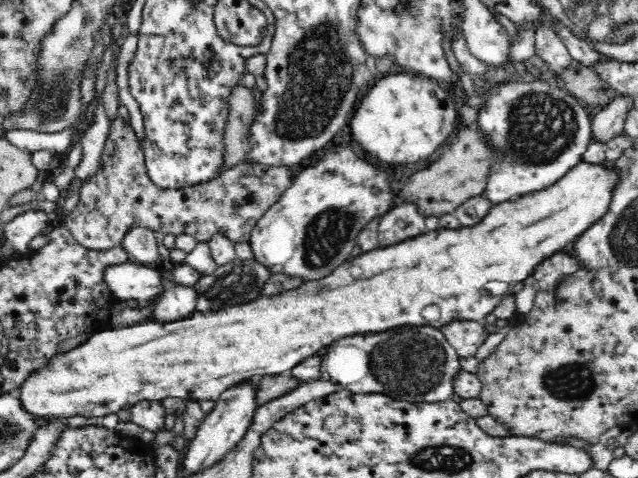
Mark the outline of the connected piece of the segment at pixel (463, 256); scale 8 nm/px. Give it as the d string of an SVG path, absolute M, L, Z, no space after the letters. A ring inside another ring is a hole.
M582 160L578 165L572 167L562 179L556 181L555 184L551 184L548 189L524 194L515 199L494 204L490 208L490 211L488 211L488 215L486 215L478 225L474 225L474 227L460 227L460 229L444 229L440 227L437 230L430 230L418 237L402 241L396 245L368 251L368 253L364 253L364 255L360 255L360 257L354 257L344 261L344 263L340 264L330 275L327 275L322 279L304 281L300 287L292 289L292 291L286 291L286 293L280 293L280 295L264 295L254 301L250 301L250 303L236 305L218 311L194 311L188 319L176 320L172 321L172 323L154 323L147 318L132 326L118 329L106 329L98 332L97 334L94 334L94 337L90 337L90 341L86 341L84 345L80 345L80 347L76 347L76 349L72 349L72 351L68 351L68 353L62 353L62 355L55 354L54 357L52 357L51 363L48 364L46 368L40 369L40 371L36 371L34 375L30 376L30 379L24 383L23 387L17 393L20 395L20 400L23 401L24 408L36 417L48 419L51 417L75 416L78 415L78 413L82 413L82 416L84 417L97 417L101 420L108 414L116 414L121 407L131 407L131 405L134 405L137 401L143 399L162 401L167 397L177 397L187 401L208 400L216 402L224 392L228 391L228 389L238 387L238 385L242 385L244 381L254 380L261 376L276 376L288 373L301 361L304 361L307 357L320 351L321 347L334 344L335 341L343 340L346 337L376 335L376 333L386 333L387 331L390 331L390 329L402 326L430 325L440 329L449 321L462 321L463 319L483 322L485 317L489 313L492 313L499 300L498 296L492 296L487 293L485 284L490 281L504 281L504 283L508 283L508 290L504 296L514 295L519 288L521 281L526 279L541 261L544 261L544 259L550 257L550 255L556 253L559 249L572 245L590 226L593 226L594 223L606 213L612 190L615 188L615 183L618 180L619 169L616 167L611 169L611 167L602 167L601 164L588 163ZM430 305L436 305L436 307L438 307L438 311L440 311L438 315L440 315L440 317L438 317L438 321L428 323L423 320L422 311L424 311L426 307L430 307Z

